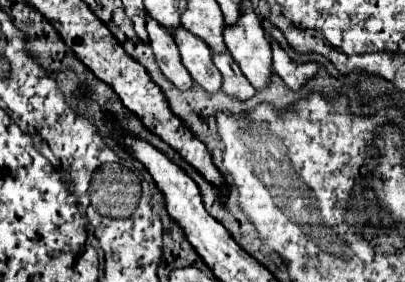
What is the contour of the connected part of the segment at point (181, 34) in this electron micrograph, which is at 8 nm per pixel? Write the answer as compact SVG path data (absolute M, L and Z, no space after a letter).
M183 26L175 28L173 38L175 38L175 44L179 48L183 66L187 68L191 78L197 84L201 84L207 92L221 90L221 74L211 62L209 46L201 38L197 38L189 30L185 30Z

